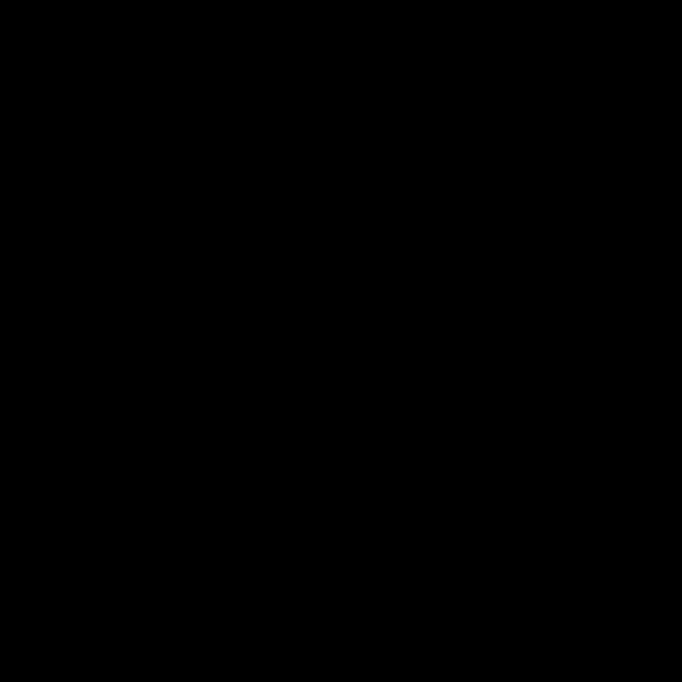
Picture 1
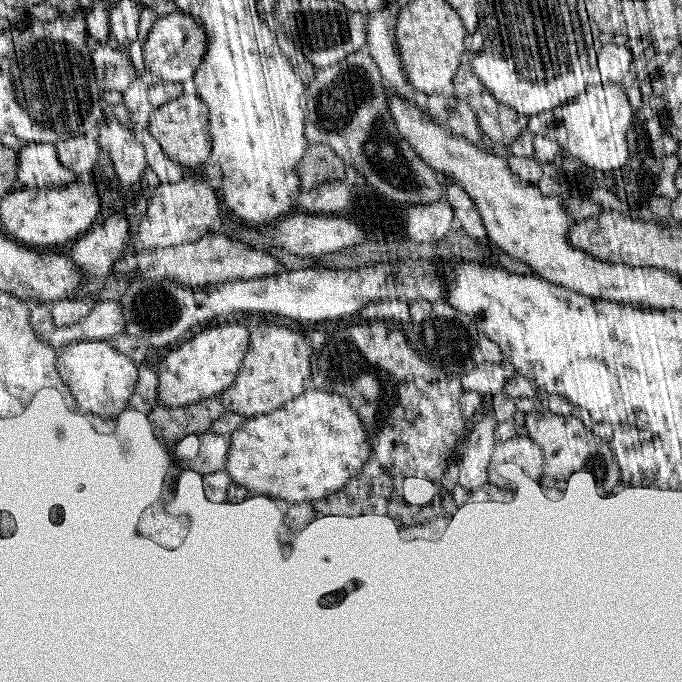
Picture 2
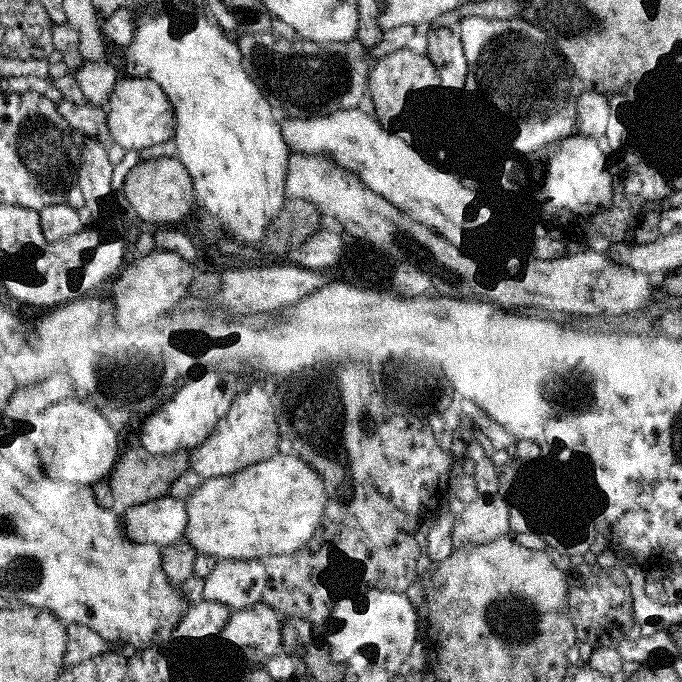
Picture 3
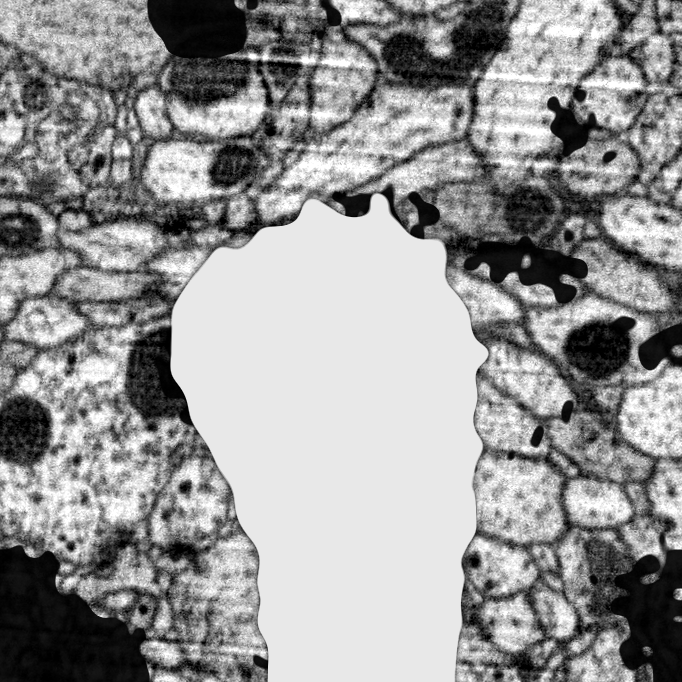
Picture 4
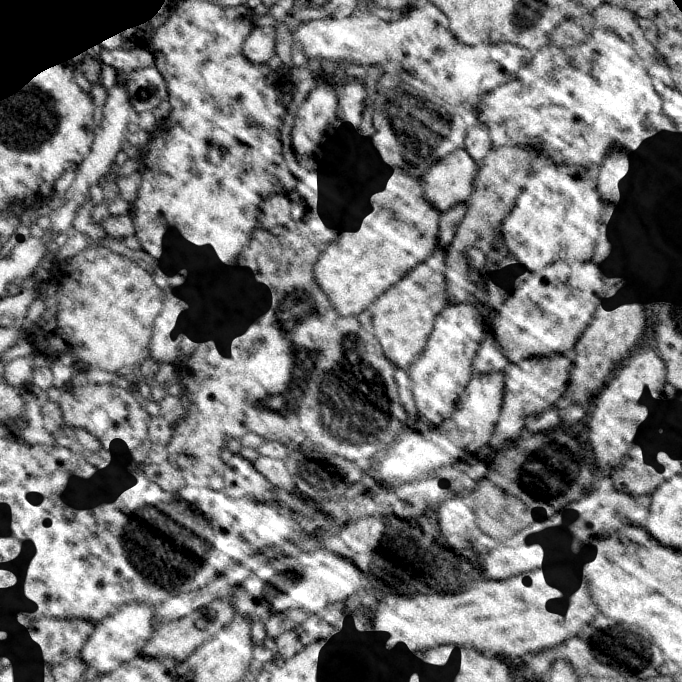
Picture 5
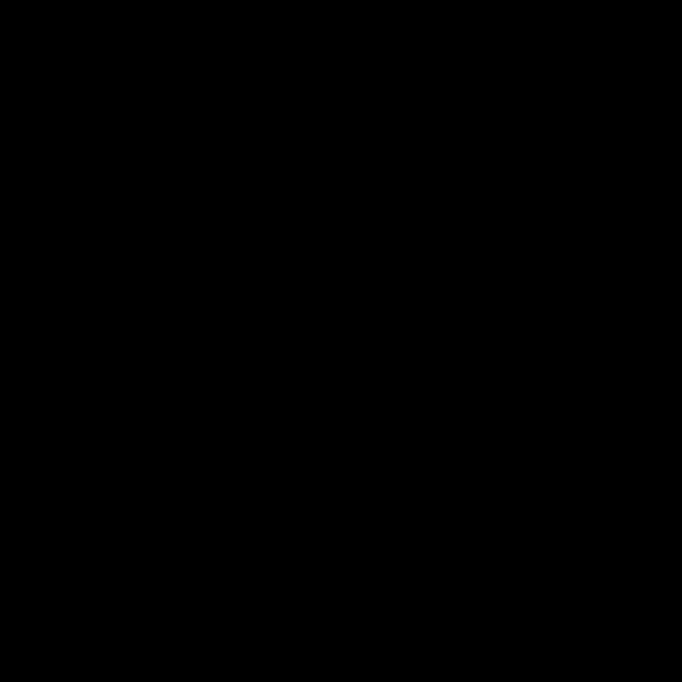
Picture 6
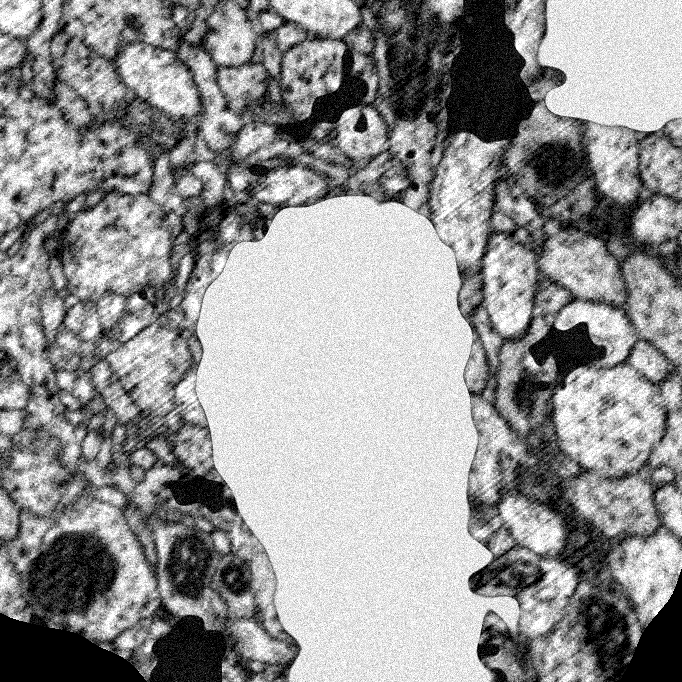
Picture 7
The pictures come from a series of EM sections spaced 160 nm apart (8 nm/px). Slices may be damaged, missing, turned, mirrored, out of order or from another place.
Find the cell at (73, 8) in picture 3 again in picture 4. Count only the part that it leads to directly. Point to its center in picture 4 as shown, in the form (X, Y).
(646, 23)

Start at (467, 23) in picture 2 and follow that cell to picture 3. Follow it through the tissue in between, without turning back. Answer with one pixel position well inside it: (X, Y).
(444, 51)

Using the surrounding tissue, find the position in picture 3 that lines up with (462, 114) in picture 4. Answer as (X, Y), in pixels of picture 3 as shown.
(275, 134)

